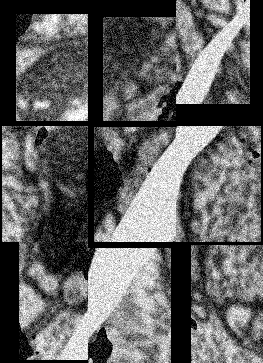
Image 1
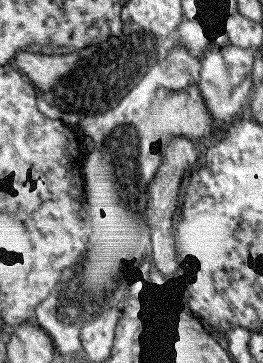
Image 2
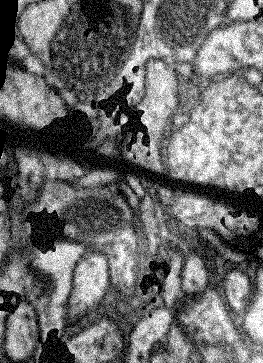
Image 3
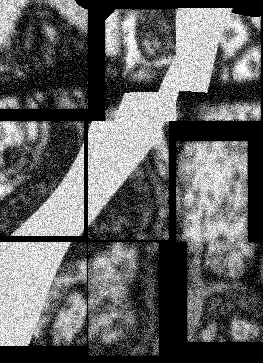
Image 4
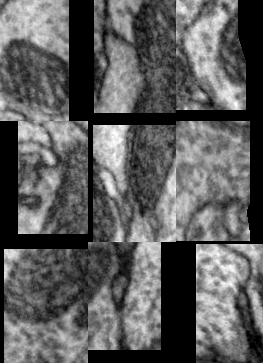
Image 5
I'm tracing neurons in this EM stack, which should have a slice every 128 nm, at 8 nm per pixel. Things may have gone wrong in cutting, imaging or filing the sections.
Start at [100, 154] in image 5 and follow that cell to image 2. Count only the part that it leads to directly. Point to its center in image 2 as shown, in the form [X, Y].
[177, 155]

